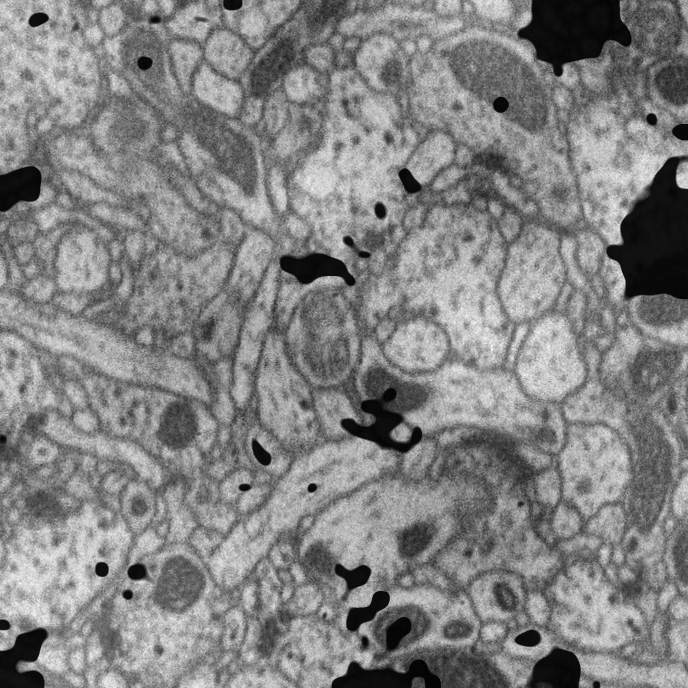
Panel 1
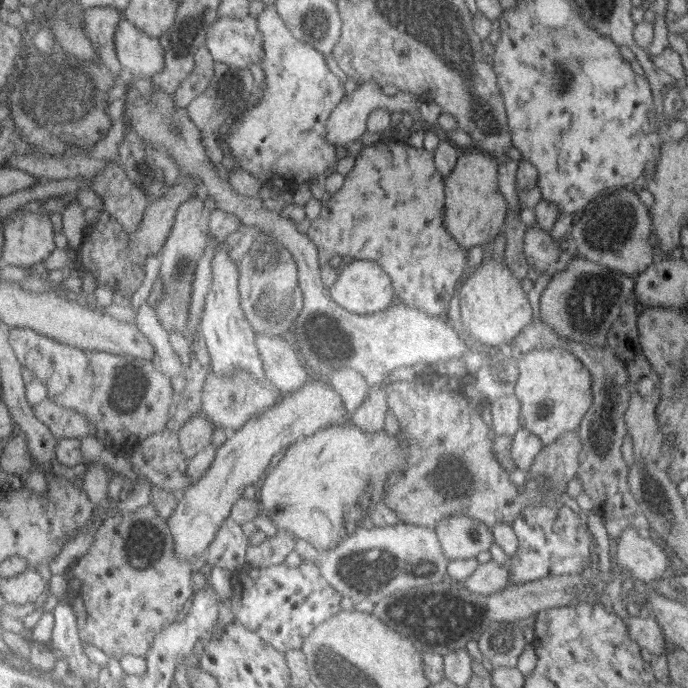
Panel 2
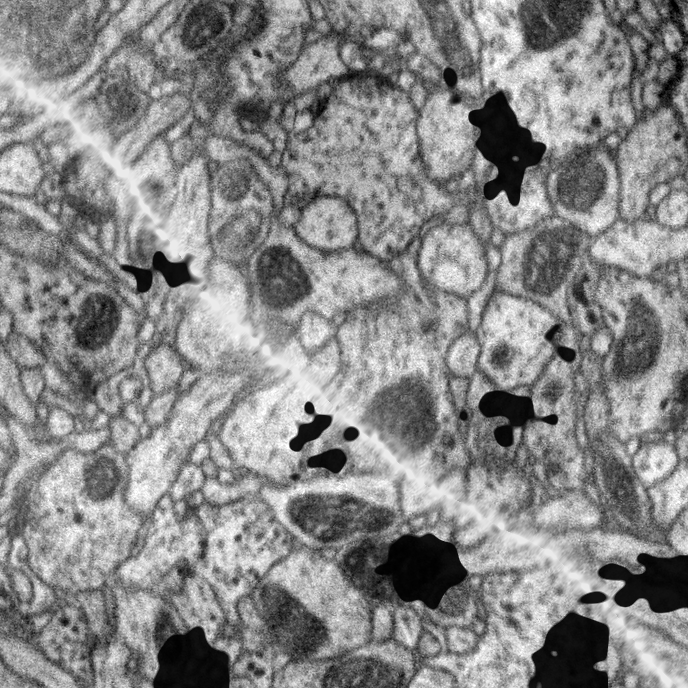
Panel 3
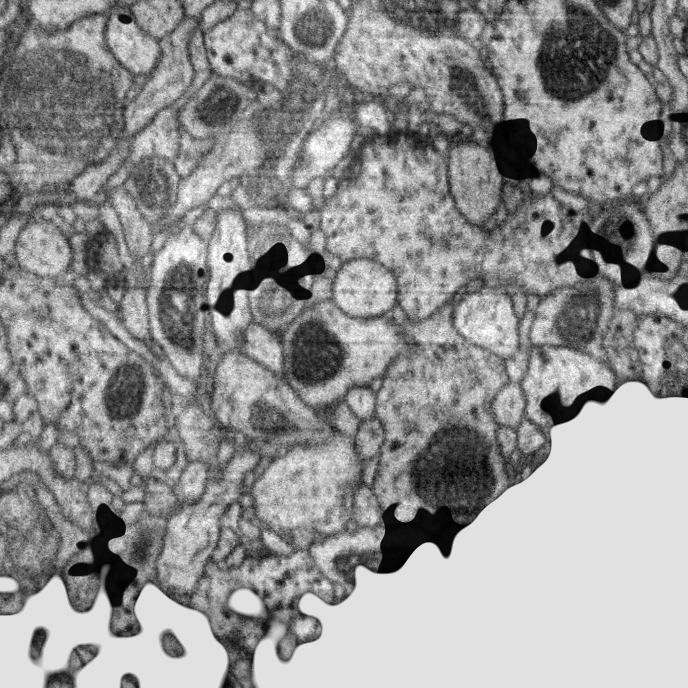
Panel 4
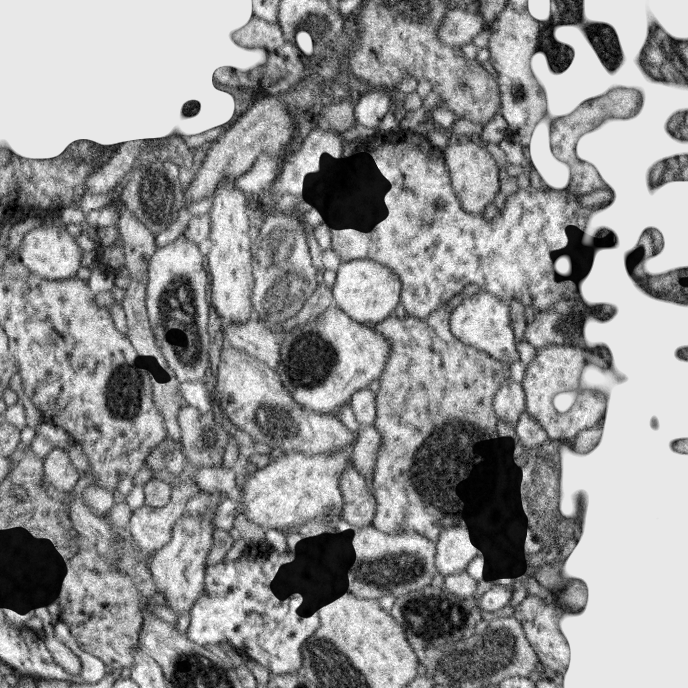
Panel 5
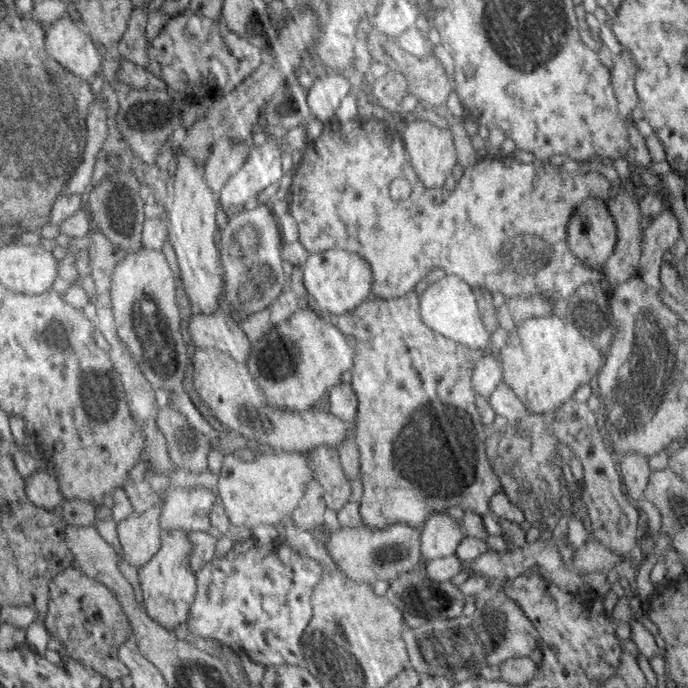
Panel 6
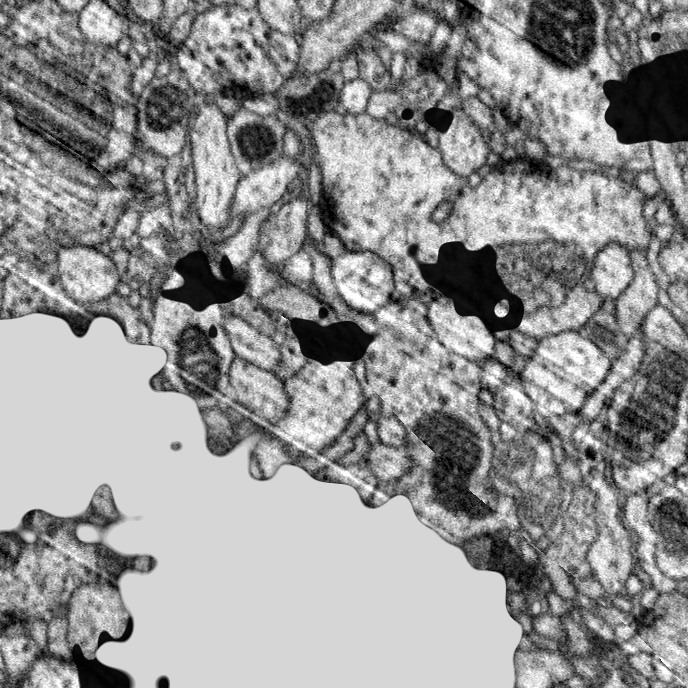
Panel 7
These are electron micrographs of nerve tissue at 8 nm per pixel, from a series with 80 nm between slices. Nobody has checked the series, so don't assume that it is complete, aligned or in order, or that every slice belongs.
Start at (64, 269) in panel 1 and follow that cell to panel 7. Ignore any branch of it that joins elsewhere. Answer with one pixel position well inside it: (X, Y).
(88, 277)

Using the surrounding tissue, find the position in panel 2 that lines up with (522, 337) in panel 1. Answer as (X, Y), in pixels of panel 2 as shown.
(466, 271)

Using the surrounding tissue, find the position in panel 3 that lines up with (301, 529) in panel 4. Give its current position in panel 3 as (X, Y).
(262, 472)

